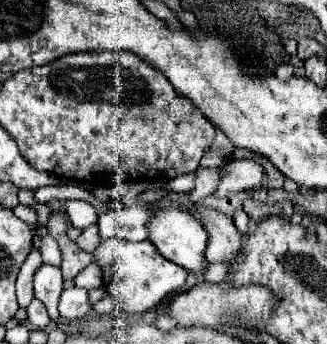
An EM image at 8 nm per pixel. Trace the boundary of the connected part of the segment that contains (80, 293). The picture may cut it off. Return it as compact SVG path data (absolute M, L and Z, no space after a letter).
M70 287L62 291L60 297L60 317L66 321L84 319L94 311L94 305L88 299L88 291L80 287Z

